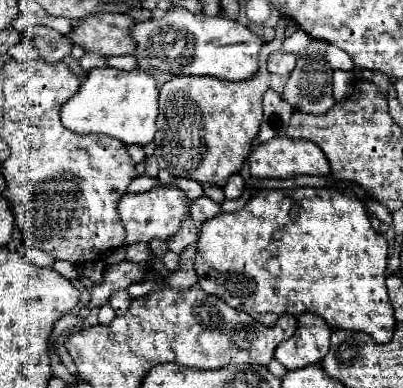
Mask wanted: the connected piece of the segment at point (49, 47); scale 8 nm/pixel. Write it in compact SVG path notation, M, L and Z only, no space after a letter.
M33 26L29 34L31 34L31 42L35 44L39 56L45 62L61 62L71 52L71 42L67 42L63 34L59 34L49 26Z

